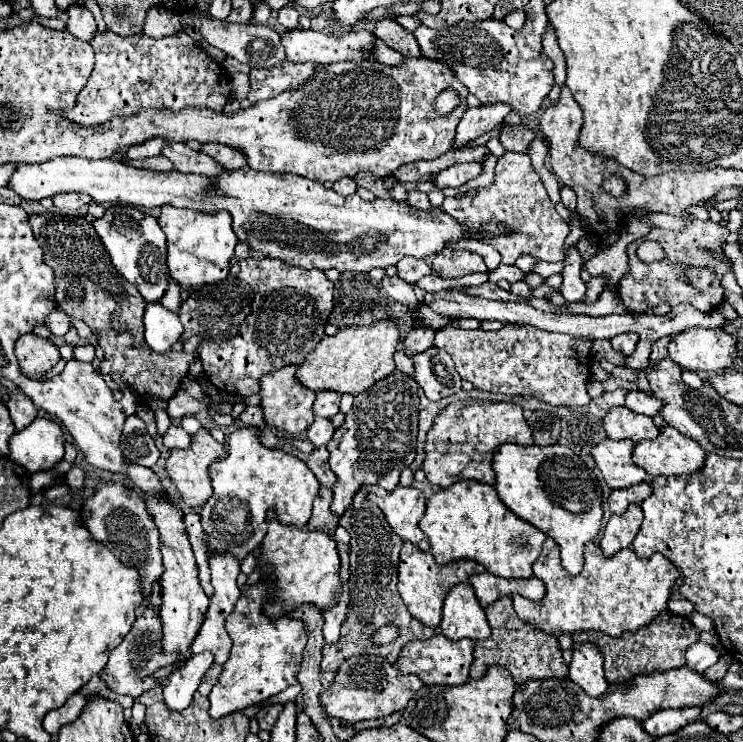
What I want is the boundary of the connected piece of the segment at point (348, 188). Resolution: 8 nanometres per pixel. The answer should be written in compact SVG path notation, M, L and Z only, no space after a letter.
M342 178L342 180L338 180L334 184L334 190L338 194L342 194L342 196L350 196L350 194L354 194L358 190L358 184L356 184L354 178Z

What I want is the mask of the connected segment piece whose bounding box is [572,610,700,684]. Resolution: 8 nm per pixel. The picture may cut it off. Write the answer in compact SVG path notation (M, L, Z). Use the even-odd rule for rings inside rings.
M668 610L660 612L650 624L642 626L638 632L624 632L622 636L614 638L598 630L582 630L574 632L572 638L574 642L594 642L598 644L602 656L604 656L604 670L606 670L606 680L620 684L630 680L632 676L638 674L652 674L652 672L666 672L672 668L680 668L686 664L686 648L698 640L700 632L694 628L694 624L686 616L672 614Z

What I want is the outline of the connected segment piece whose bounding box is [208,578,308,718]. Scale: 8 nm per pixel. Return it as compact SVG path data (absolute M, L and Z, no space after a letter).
M260 578L258 584L240 586L240 600L234 612L226 618L226 630L234 642L228 662L210 692L210 716L222 718L230 712L254 706L270 696L294 686L298 682L298 672L302 664L302 652L306 648L306 632L302 620L280 616L272 620L264 612L264 602L270 602L270 590L266 580Z

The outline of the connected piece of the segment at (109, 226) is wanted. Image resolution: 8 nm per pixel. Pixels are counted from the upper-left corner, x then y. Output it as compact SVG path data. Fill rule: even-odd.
M110 206L102 218L92 222L100 236L114 268L132 282L146 302L160 300L166 292L166 236L158 226L158 220L132 206Z

